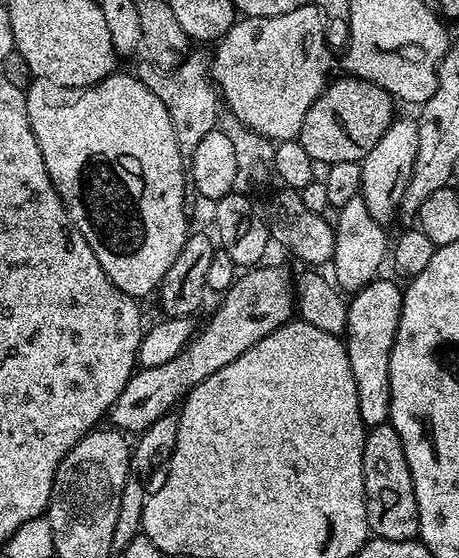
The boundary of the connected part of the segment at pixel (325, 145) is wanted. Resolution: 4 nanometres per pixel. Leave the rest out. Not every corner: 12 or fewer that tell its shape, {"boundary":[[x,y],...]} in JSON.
{"boundary":[[332,79],[297,137],[319,166],[362,162],[397,116],[384,88]]}

